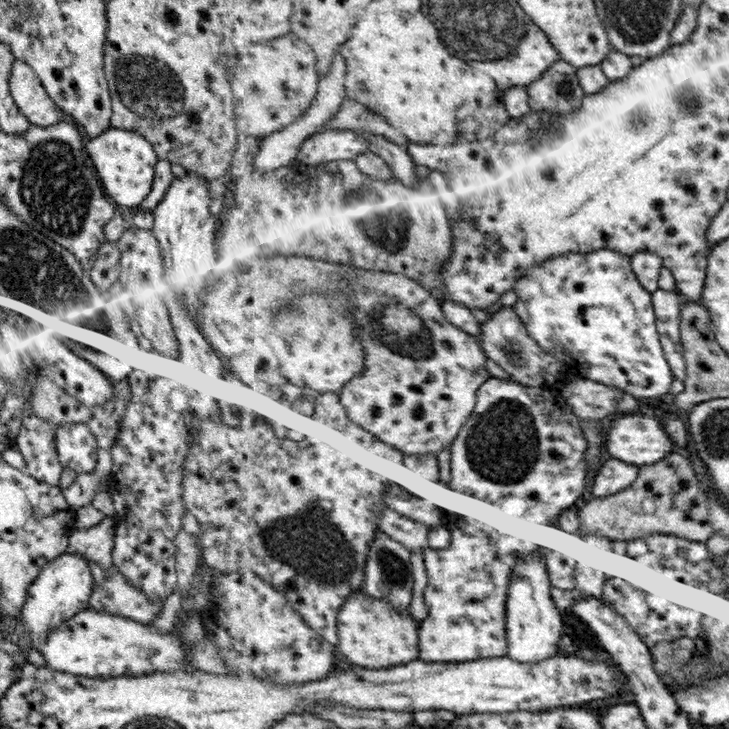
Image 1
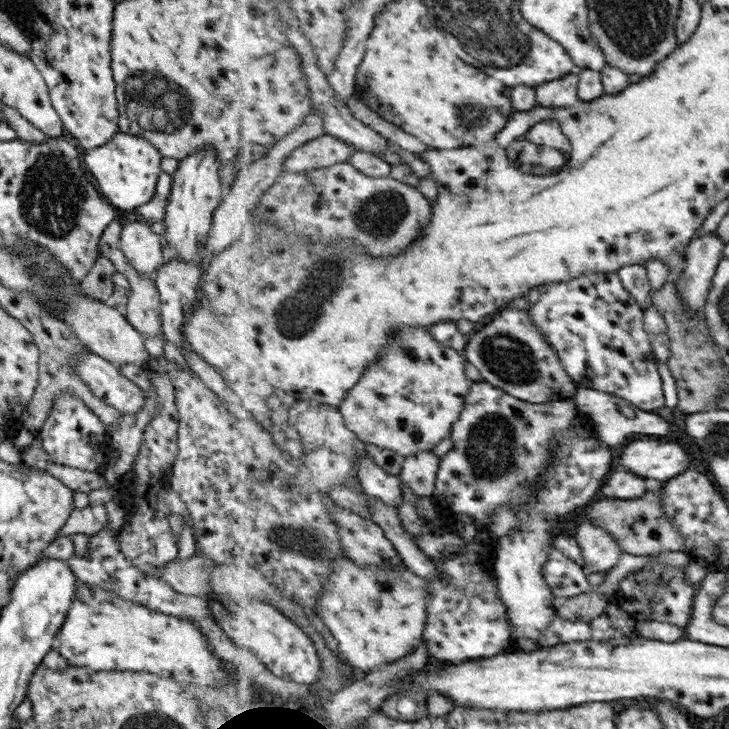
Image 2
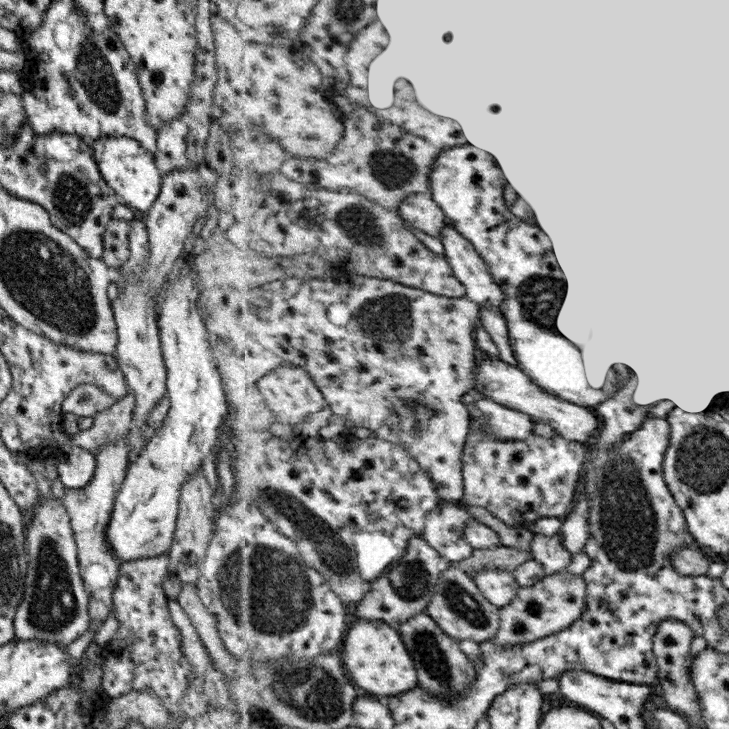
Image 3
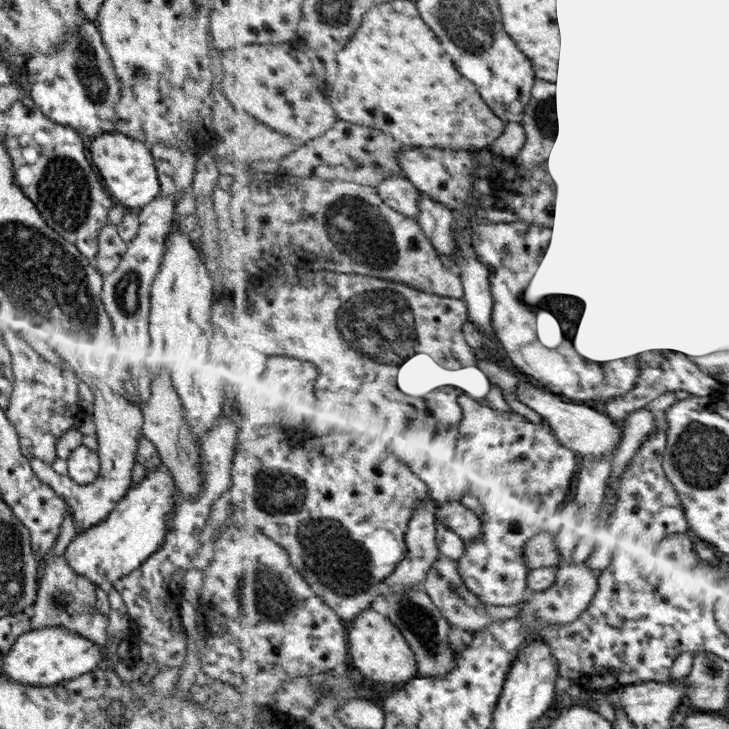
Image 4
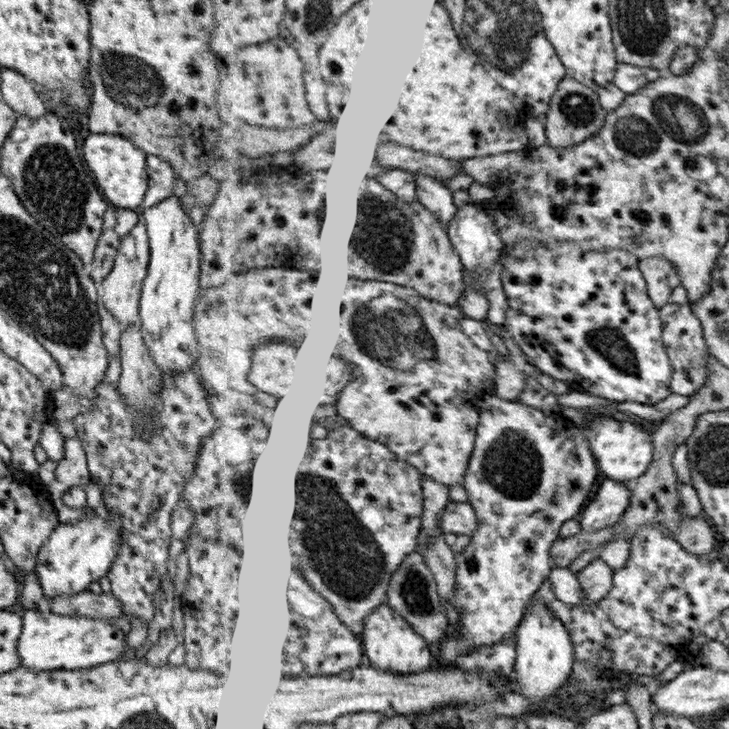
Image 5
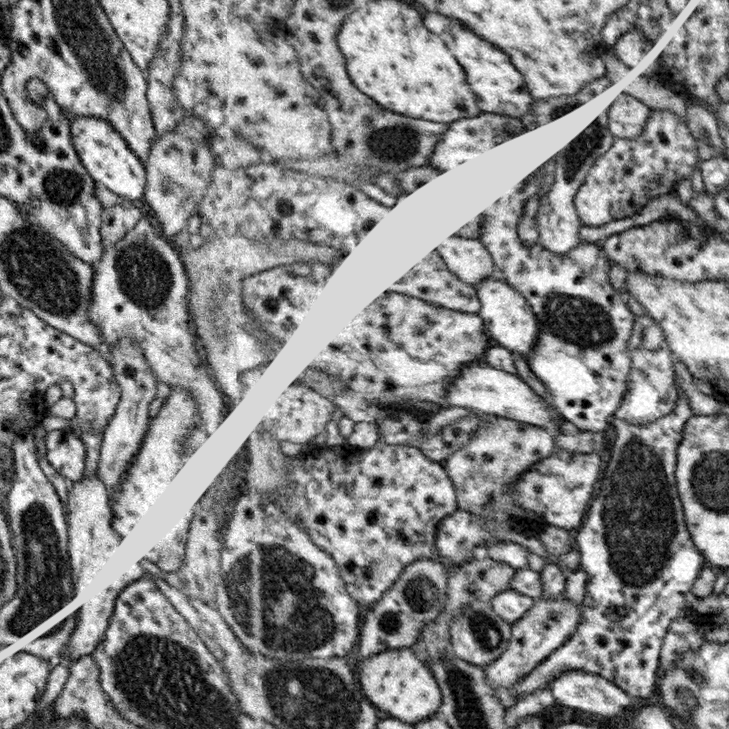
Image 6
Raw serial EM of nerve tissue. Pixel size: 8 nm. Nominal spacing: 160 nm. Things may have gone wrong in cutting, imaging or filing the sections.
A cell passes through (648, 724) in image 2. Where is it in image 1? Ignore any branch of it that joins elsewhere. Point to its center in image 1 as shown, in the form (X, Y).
(624, 726)

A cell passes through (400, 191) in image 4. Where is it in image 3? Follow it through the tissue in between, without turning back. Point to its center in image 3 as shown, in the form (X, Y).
(421, 211)

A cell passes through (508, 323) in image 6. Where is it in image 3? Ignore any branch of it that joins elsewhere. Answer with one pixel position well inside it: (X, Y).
(467, 262)

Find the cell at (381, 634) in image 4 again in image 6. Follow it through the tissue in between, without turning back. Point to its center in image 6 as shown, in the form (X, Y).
(398, 681)

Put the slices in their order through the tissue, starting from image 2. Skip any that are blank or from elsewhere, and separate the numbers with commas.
2, 1, 5, 4, 3, 6

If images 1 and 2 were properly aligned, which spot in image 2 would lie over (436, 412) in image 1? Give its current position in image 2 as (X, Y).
(427, 422)

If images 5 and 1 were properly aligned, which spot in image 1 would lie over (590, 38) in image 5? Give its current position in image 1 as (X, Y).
(577, 24)

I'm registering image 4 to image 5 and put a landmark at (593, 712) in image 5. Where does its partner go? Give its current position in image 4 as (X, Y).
(585, 711)

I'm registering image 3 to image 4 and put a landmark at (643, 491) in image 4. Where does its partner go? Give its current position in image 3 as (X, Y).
(648, 493)

